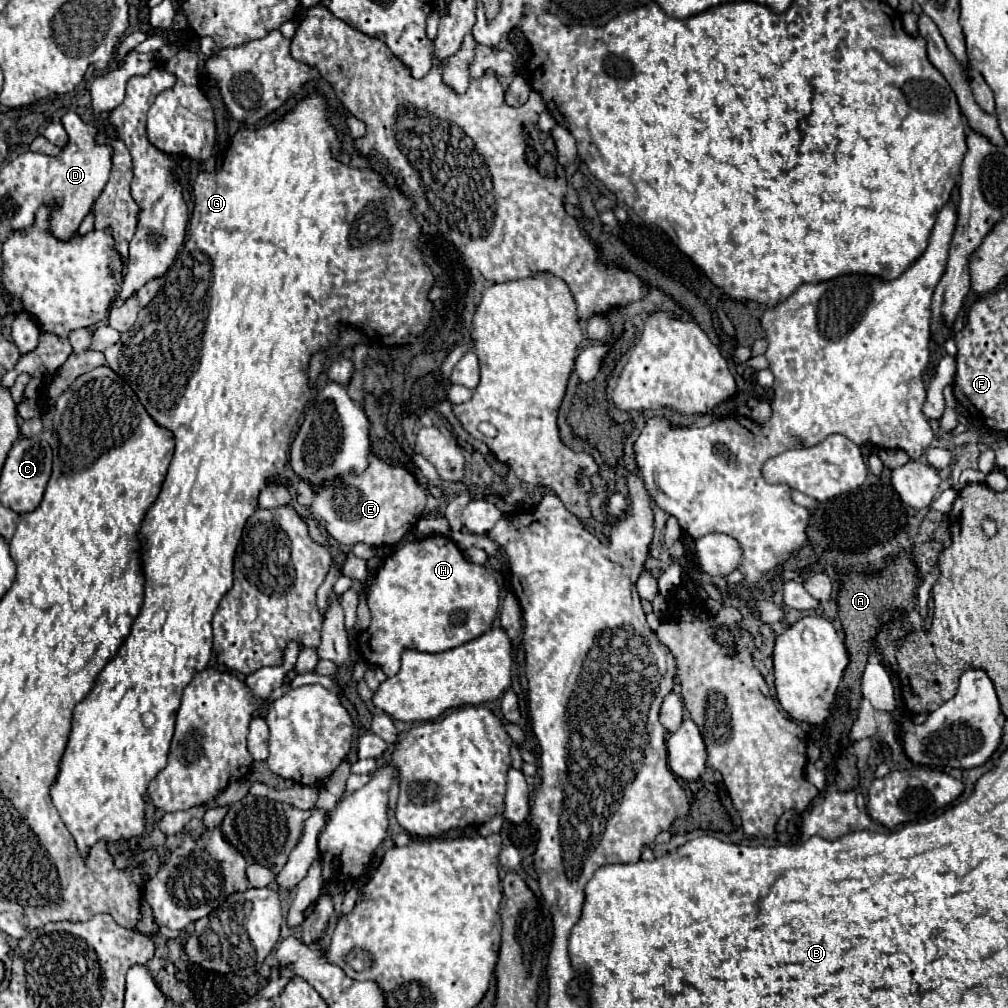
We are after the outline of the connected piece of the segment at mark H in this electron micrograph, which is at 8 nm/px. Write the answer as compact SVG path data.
M448 536L406 542L378 570L368 590L370 626L359 635L362 654L388 678L400 670L404 650L444 652L484 634L496 618L500 588L492 572L472 564Z

